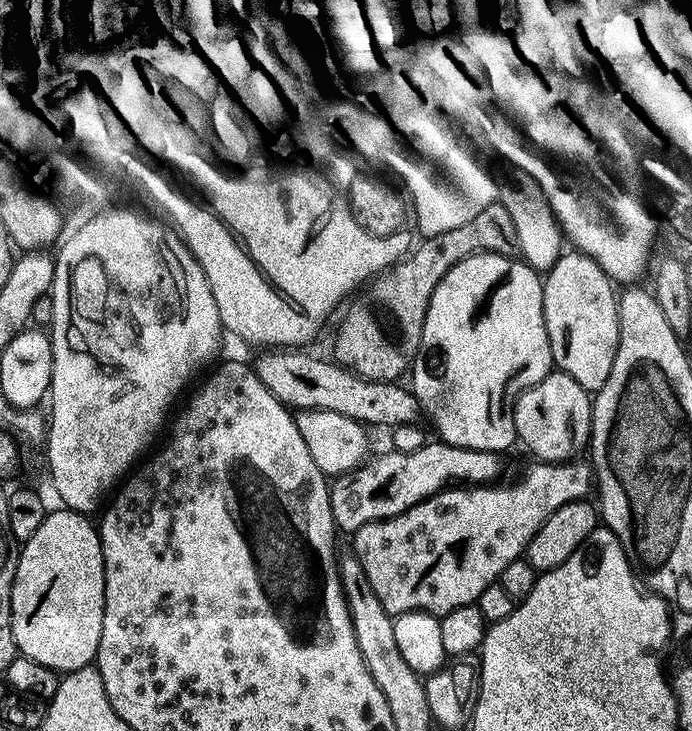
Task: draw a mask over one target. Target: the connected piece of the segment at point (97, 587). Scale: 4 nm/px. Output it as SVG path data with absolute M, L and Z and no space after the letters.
M71 510L49 511L33 537L19 549L20 561L12 587L12 629L19 655L34 658L50 670L67 674L89 667L102 642L104 617L104 551L95 523L87 515Z

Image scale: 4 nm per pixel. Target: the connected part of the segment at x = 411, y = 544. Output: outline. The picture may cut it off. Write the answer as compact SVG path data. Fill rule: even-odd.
M532 462L532 465L521 474L520 480L513 484L504 484L505 482L496 482L491 486L449 486L442 492L436 492L430 498L418 502L410 510L402 514L390 517L389 520L375 520L366 526L362 526L351 537L351 551L358 558L362 570L366 570L366 578L370 578L370 586L374 586L374 594L378 594L378 602L389 612L393 618L400 616L404 612L430 612L433 616L439 618L446 615L447 612L453 612L456 608L461 608L467 604L476 604L479 596L487 590L491 584L495 585L500 579L500 575L507 566L515 560L521 559L525 555L528 544L538 534L538 530L558 510L558 506L566 506L575 500L583 500L591 493L594 488L594 472L587 463L576 464L577 462L565 463L541 463Z

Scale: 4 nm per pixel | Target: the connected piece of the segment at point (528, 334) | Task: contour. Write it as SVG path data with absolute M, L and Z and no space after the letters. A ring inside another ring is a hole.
M493 252L462 258L462 262L455 264L442 282L438 282L426 310L422 342L410 367L410 389L421 404L423 415L432 419L441 441L467 441L464 439L479 426L480 420L487 418L488 411L496 404L496 441L490 444L491 451L504 454L512 442L514 444L517 437L512 409L516 397L542 382L554 368L543 317L543 288L541 273L523 259Z

